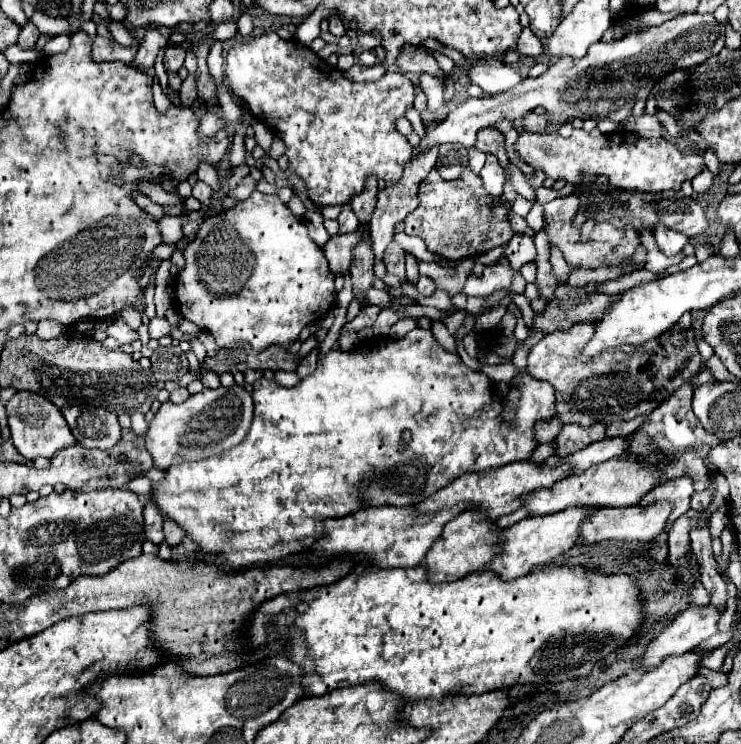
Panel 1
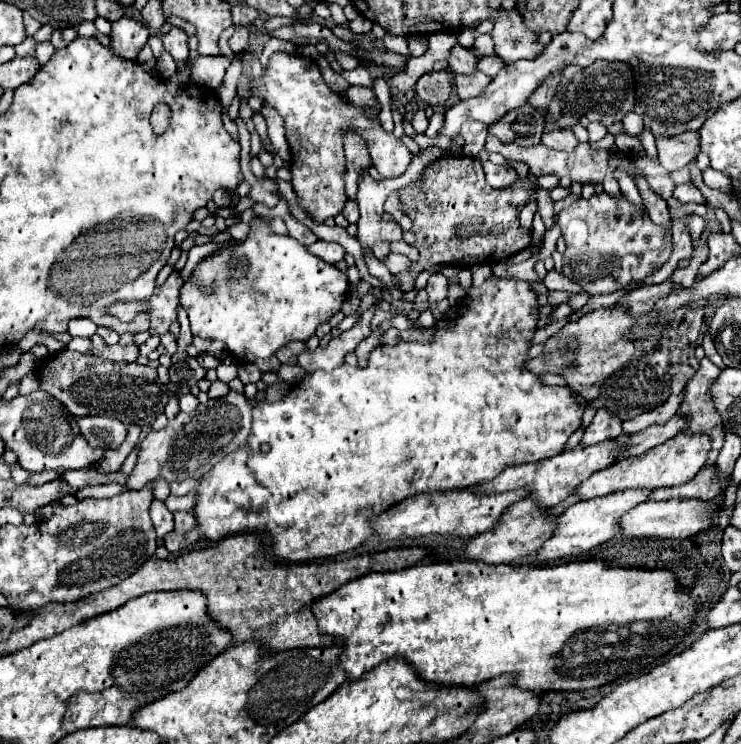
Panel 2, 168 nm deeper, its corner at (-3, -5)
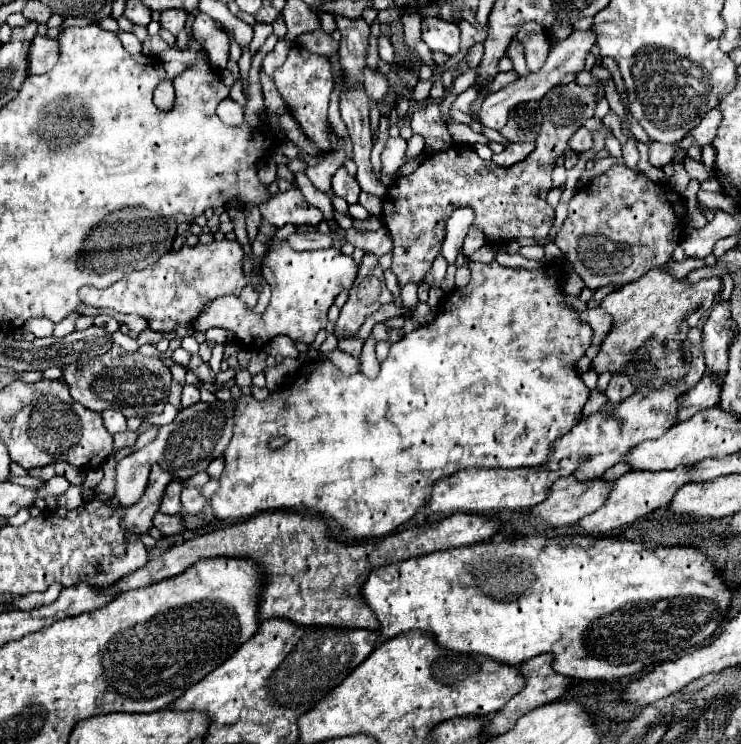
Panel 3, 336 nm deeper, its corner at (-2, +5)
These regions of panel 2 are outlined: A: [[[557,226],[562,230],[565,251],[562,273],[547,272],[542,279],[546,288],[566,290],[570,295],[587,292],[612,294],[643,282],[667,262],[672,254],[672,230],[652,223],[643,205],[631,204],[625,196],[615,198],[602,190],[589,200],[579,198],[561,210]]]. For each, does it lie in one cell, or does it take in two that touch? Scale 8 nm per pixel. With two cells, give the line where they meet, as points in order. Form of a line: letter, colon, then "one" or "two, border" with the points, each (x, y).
A: two, border (561, 274), (577, 284), (582, 290)

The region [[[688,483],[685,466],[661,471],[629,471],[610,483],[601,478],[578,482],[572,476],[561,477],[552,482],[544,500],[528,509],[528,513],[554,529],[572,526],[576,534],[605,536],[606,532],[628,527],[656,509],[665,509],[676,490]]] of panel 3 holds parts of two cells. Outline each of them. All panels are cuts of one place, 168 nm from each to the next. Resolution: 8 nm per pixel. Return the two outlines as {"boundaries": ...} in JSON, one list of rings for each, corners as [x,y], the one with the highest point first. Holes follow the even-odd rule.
{"boundaries":[[[[685,466],[661,471],[629,471],[617,480],[610,481],[608,496],[604,499],[603,505],[588,516],[580,518],[572,525],[572,530],[576,534],[605,536],[605,533],[611,530],[628,527],[656,509],[665,509],[676,490],[688,483],[688,467]]],[[[561,477],[552,482],[552,486],[548,487],[547,495],[536,506],[528,509],[529,516],[534,516],[537,520],[552,528],[562,528],[564,526],[571,527],[575,525],[580,518],[588,516],[595,512],[604,503],[604,499],[608,496],[608,487],[610,483],[600,479],[593,479],[587,482],[578,482],[575,477]]]]}

